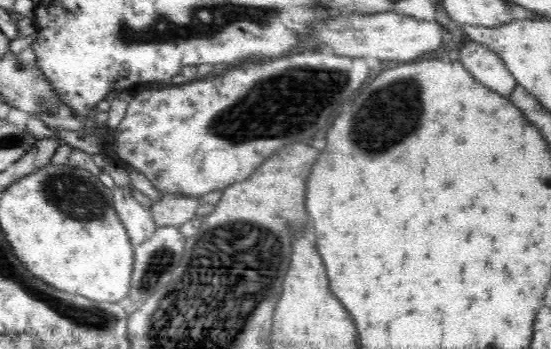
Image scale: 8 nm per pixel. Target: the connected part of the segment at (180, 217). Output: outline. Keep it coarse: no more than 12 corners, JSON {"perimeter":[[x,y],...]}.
{"perimeter":[[161,193],[155,227],[181,226],[201,207],[197,196]]}

